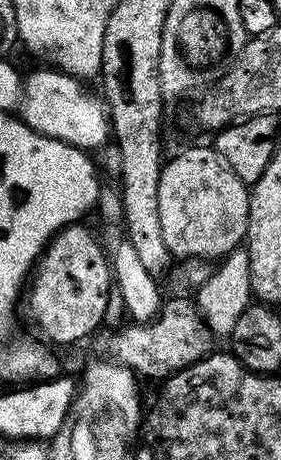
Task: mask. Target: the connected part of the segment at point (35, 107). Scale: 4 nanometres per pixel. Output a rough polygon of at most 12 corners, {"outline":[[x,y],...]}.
{"outline":[[56,68],[26,73],[19,117],[35,132],[94,152],[108,109]]}

